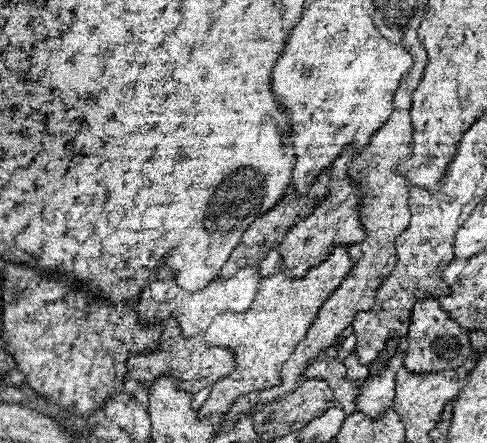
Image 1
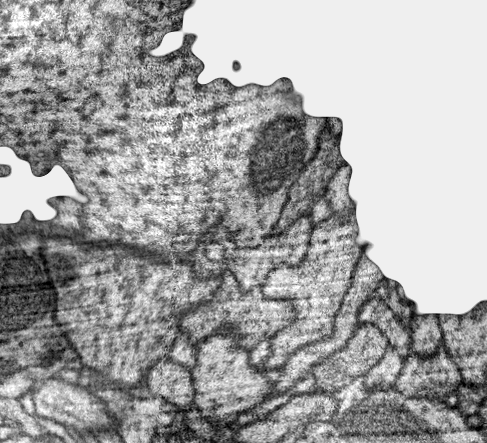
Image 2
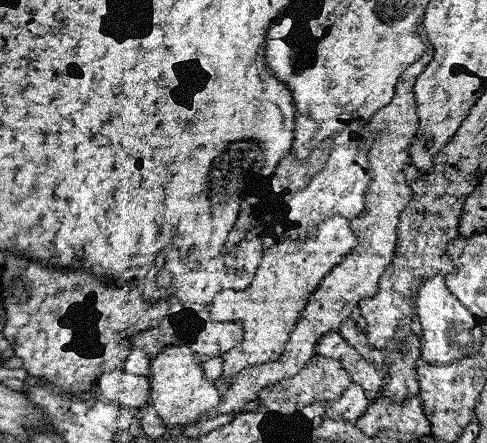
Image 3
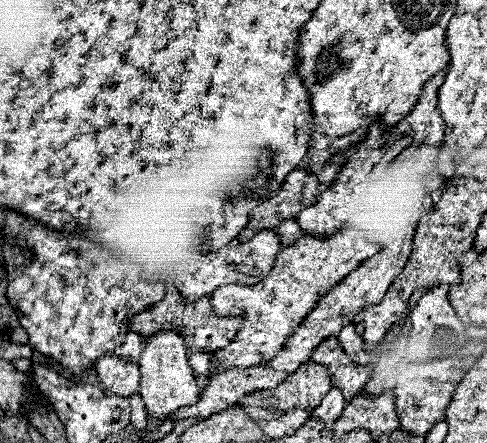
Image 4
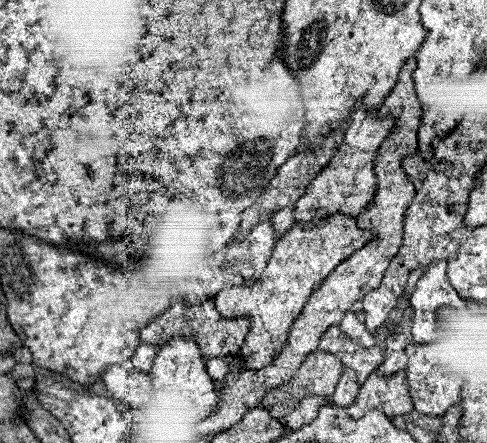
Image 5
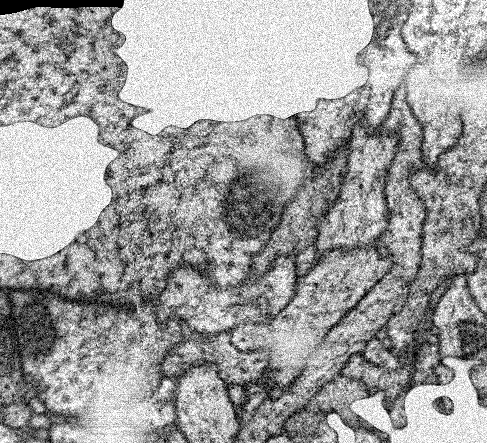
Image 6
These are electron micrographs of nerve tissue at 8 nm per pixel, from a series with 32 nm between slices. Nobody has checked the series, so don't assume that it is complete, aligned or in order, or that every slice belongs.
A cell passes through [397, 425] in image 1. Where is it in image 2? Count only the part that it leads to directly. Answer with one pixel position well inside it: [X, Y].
[420, 378]

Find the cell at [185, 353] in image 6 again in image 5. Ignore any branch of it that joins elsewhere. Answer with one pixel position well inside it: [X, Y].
[219, 338]

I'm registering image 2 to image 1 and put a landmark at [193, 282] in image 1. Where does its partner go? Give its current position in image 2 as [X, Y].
[248, 243]

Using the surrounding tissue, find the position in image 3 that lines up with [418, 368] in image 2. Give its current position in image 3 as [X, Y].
[385, 415]

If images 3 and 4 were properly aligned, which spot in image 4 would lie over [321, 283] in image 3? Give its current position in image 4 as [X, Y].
[334, 290]

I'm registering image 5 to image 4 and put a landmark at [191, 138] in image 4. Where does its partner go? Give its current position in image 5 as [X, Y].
[177, 149]

